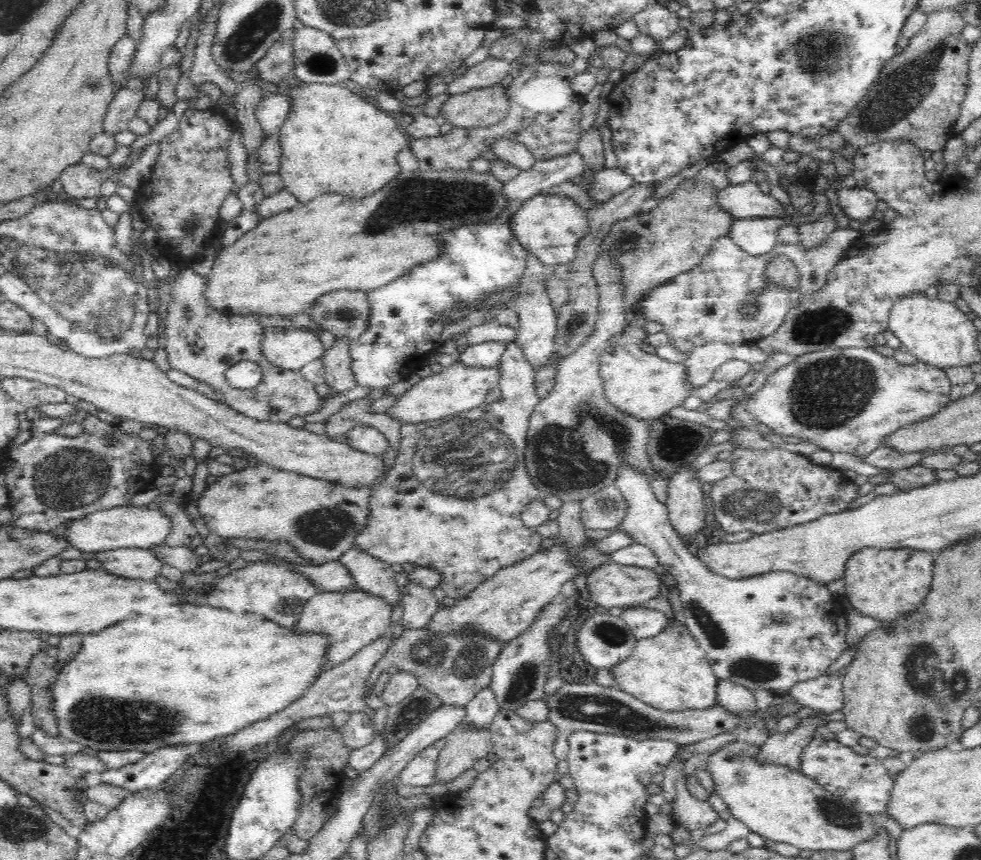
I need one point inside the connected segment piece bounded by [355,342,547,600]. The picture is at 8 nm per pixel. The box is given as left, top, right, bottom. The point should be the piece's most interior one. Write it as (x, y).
(452, 502)

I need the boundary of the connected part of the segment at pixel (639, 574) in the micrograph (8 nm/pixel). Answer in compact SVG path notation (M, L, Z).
M604 562L595 567L587 576L586 593L589 593L590 602L592 602L590 605L602 606L607 609L614 608L614 606L638 607L660 594L662 578L663 576L654 572L652 568Z

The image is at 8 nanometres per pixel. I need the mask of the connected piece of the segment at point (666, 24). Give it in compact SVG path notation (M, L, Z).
M653 1L648 8L637 12L633 19L642 33L661 41L670 38L678 30L680 17L677 12L668 10L666 4Z

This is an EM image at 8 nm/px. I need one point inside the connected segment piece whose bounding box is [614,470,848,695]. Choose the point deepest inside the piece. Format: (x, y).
(773, 631)

